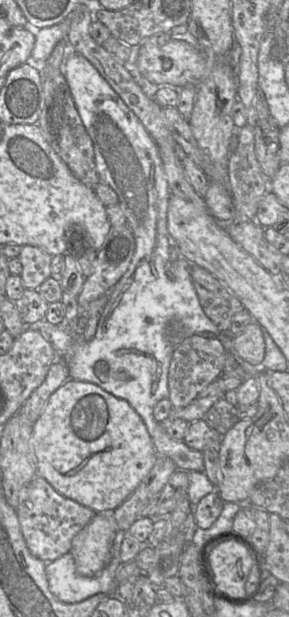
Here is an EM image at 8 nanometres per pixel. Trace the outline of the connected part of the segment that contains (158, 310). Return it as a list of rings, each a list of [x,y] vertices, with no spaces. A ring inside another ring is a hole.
[[[76,52],[68,54],[62,68],[62,74],[67,81],[84,127],[92,140],[96,170],[100,182],[109,185],[116,192],[119,205],[127,218],[127,224],[133,231],[135,252],[125,274],[115,287],[106,294],[108,301],[102,310],[95,336],[91,341],[85,342],[82,337],[75,337],[67,323],[65,325],[53,325],[43,319],[27,325],[27,327],[40,331],[48,338],[57,358],[66,361],[69,379],[93,383],[116,398],[127,401],[146,425],[157,456],[165,456],[171,459],[177,469],[204,472],[205,465],[202,452],[189,448],[183,441],[172,439],[167,434],[165,427],[157,422],[153,416],[155,405],[169,397],[168,374],[175,349],[169,334],[170,325],[173,322],[180,325],[178,335],[181,335],[182,339],[192,335],[217,338],[223,344],[226,352],[235,357],[247,376],[257,376],[260,371],[266,369],[262,369],[261,365],[254,366],[242,359],[233,346],[234,336],[220,332],[218,327],[205,315],[191,280],[191,263],[184,257],[179,257],[171,263],[170,270],[166,268],[171,247],[167,214],[171,193],[158,147],[148,131],[98,70],[81,54]],[[120,371],[126,372],[127,378],[125,380],[118,379],[118,372]]]

